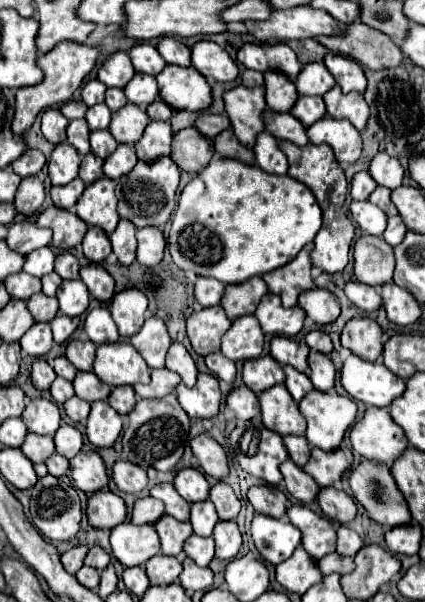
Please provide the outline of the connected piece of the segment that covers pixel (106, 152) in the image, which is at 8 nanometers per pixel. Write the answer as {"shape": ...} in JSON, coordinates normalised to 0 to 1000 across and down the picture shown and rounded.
{"shape":[[[242,214],[242,218],[214,218],[214,251],[228,261],[252,264],[271,248],[275,248],[275,234],[266,231],[266,224],[252,214]]]}

